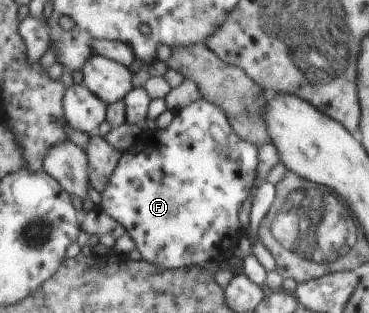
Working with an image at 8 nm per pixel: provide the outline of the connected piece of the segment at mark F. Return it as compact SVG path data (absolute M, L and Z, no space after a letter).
M199 98L183 109L174 112L172 121L168 123L165 129L154 128L150 132L150 137L134 143L134 147L122 153L118 164L108 177L107 185L99 193L100 195L100 211L106 213L113 221L116 221L123 229L128 237L134 242L136 252L140 254L140 258L148 264L158 266L159 269L170 270L177 268L192 268L193 266L202 266L206 262L214 261L222 263L228 260L228 251L232 251L232 247L236 245L236 241L242 237L240 233L240 225L238 225L238 213L244 201L248 198L248 193L252 189L252 181L256 177L256 149L250 143L244 143L244 139L238 139L234 135L234 129L228 127L226 117L220 111L219 107L212 102Z

